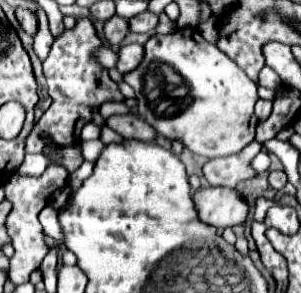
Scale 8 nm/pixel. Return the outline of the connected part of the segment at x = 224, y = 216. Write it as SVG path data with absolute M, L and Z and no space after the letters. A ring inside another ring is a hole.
M206 187L196 191L194 199L198 219L216 229L226 229L244 223L248 215L248 205L234 189L226 187Z

